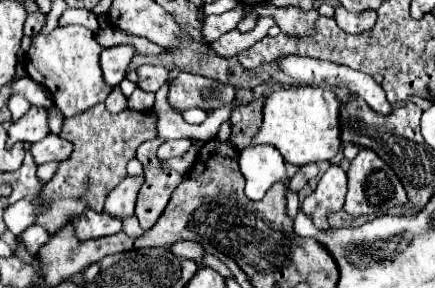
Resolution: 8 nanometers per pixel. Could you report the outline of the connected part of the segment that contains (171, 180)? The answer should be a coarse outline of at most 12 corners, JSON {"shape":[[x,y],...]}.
{"shape":[[162,137],[136,151],[144,185],[136,201],[142,229],[158,221],[183,179],[160,165]]}

